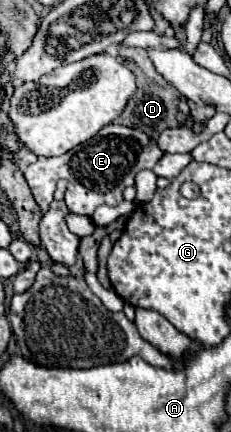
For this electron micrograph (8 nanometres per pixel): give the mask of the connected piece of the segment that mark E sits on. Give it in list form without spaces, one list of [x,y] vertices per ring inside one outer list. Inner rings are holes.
[[[107,124],[91,140],[65,152],[63,156],[57,156],[57,158],[41,156],[35,164],[29,164],[25,168],[25,180],[35,196],[35,202],[45,212],[53,200],[57,180],[67,178],[69,186],[65,192],[65,202],[67,202],[69,212],[81,214],[81,216],[93,216],[99,204],[107,204],[107,206],[121,204],[123,188],[135,186],[137,172],[151,170],[163,154],[165,152],[157,148],[157,142],[149,138],[145,132],[137,128],[129,128],[129,126]],[[73,158],[79,158],[79,160],[73,160]]]

